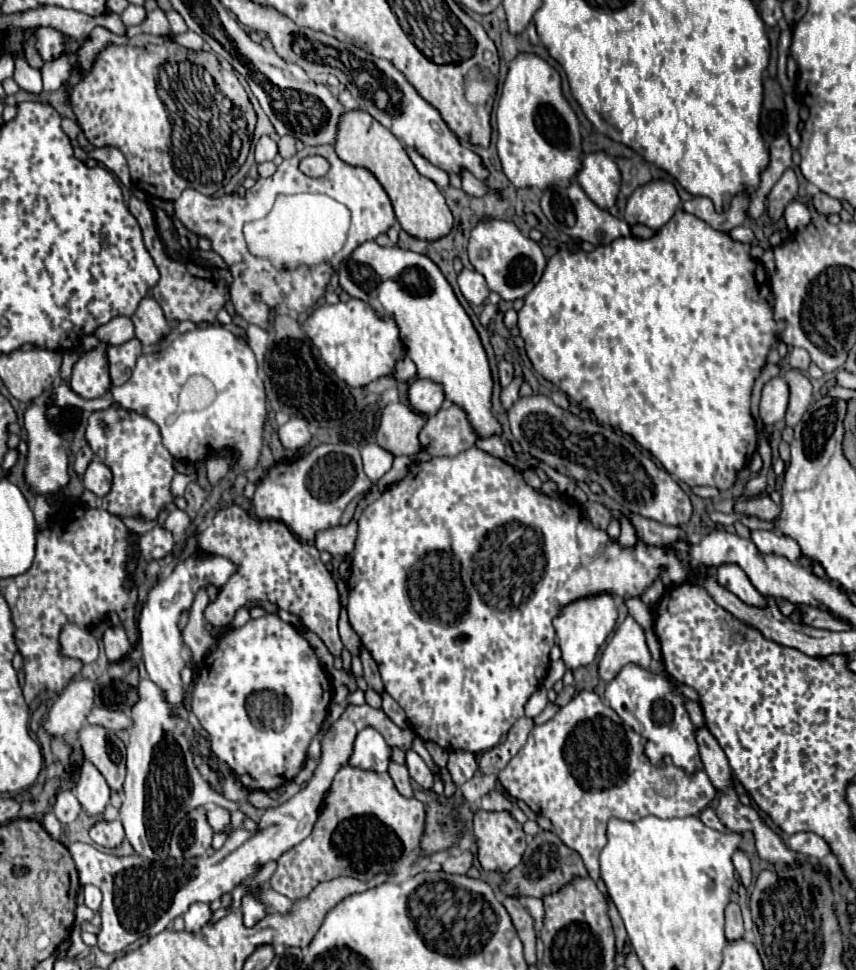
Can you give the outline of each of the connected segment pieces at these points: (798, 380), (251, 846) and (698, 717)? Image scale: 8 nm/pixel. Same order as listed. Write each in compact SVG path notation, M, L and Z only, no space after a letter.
M789 369L783 377L791 391L785 421L787 421L787 425L795 427L811 403L811 381L797 369Z
M364 704L362 706L349 705L341 719L337 719L331 729L323 735L321 745L321 763L307 783L297 795L293 795L289 801L281 803L275 809L267 809L257 823L255 831L247 829L235 829L229 833L225 845L217 849L211 857L191 857L185 861L151 861L143 859L141 855L131 857L113 857L109 853L101 853L93 845L87 843L71 843L69 853L73 855L73 861L79 871L81 883L93 883L103 893L101 903L101 931L97 933L97 947L103 953L121 953L127 945L137 941L139 937L153 937L161 931L165 931L175 917L183 915L191 903L205 901L211 903L215 899L221 899L225 893L231 893L241 881L247 877L253 877L265 863L277 861L285 851L301 843L311 831L317 821L317 809L321 805L321 799L325 791L331 787L333 775L341 769L341 765L351 757L353 751L353 739L355 735L369 727L369 725L381 725L381 735L385 737L389 747L409 749L413 741L413 729L399 729L389 717L383 713L383 709L373 709Z
M687 699L685 707L689 713L690 719L694 728L701 728L704 726L704 715L699 703Z

